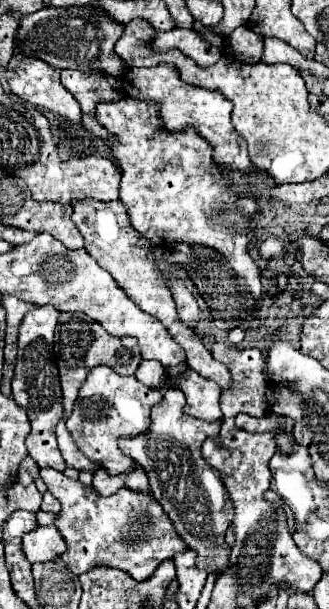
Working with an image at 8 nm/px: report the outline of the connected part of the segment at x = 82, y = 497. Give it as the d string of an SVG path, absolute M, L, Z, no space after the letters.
M51 468L41 470L41 480L63 506L55 520L55 528L67 542L67 550L61 558L73 574L83 574L95 566L111 566L143 582L151 578L163 560L171 560L175 554L187 550L187 544L175 532L165 510L151 494L119 488L113 496L105 498L91 486L71 480Z

